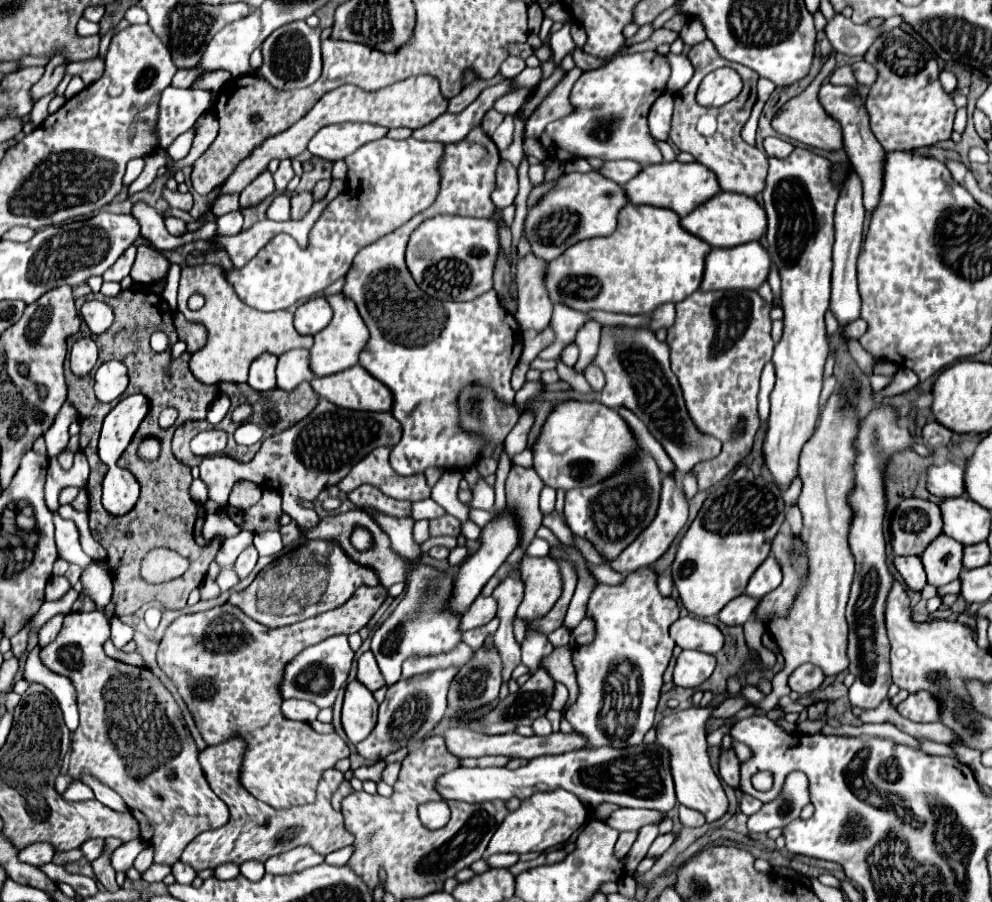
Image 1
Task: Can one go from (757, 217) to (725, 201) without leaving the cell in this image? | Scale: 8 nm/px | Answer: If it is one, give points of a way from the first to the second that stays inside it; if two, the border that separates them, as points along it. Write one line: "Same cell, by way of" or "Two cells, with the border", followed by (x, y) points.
Same cell, by way of (741, 211)

